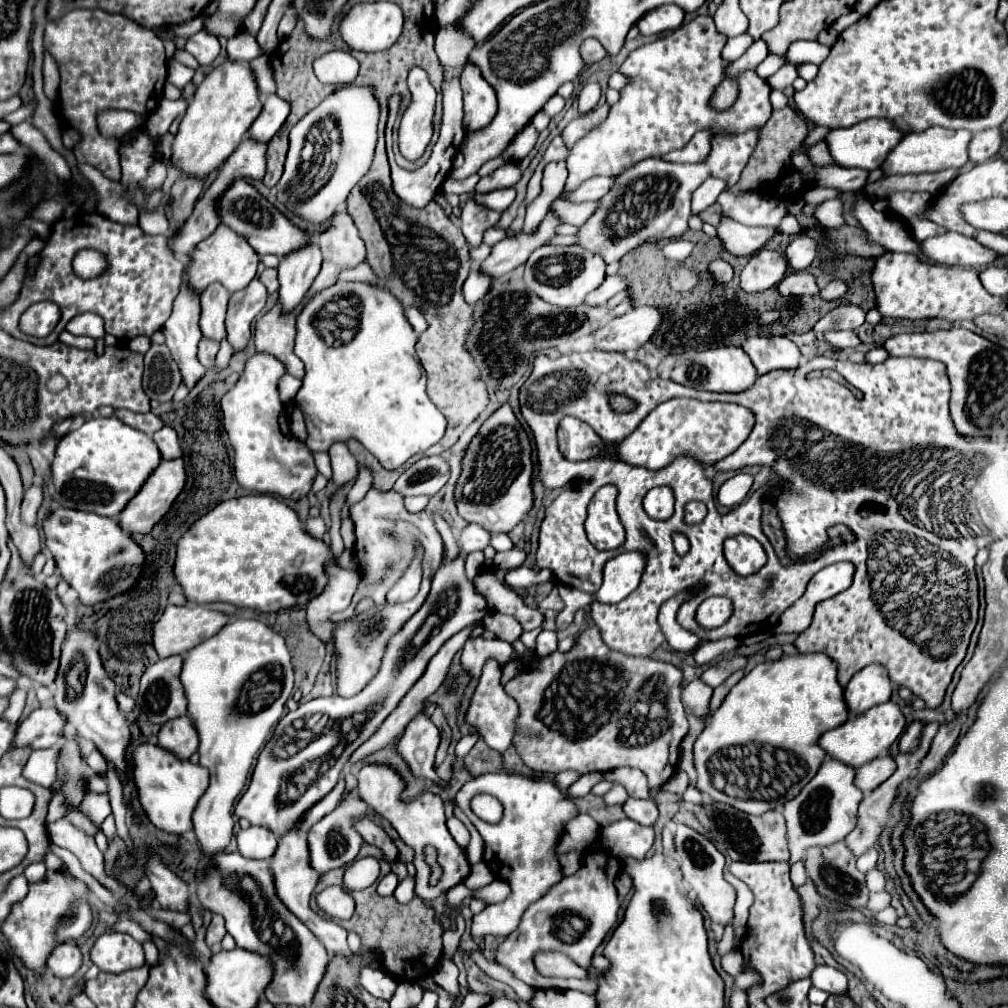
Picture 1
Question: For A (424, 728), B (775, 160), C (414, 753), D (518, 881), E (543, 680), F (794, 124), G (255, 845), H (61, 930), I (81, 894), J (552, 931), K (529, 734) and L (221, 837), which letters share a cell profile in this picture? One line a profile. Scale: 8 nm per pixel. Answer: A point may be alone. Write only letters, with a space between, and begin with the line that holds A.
A C
B F
D
E K
G
H I
J
L

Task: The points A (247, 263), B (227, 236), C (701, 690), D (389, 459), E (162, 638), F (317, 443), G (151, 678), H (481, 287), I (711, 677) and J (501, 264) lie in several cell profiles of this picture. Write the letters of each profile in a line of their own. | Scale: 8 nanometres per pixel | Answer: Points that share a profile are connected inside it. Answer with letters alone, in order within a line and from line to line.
A B
C
D F
E
G
H
I
J

